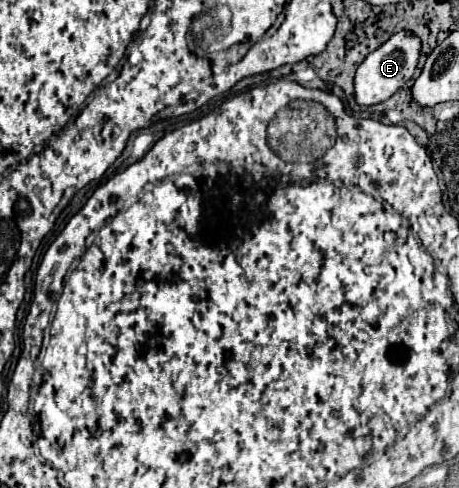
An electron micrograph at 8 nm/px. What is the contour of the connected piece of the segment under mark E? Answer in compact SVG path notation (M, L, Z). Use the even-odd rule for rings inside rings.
M399 31L391 35L379 49L369 53L355 73L355 101L359 105L377 105L399 91L415 73L421 57L421 39L409 31Z

